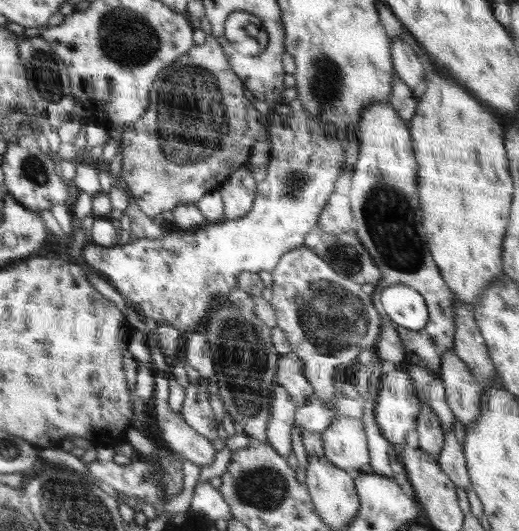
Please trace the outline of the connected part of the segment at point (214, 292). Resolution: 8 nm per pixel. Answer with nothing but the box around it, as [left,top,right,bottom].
[83,110,345,333]

